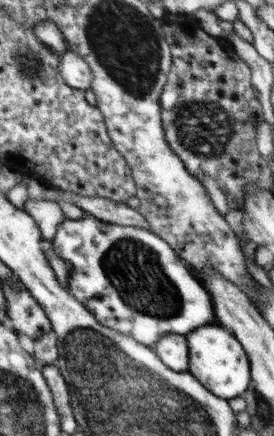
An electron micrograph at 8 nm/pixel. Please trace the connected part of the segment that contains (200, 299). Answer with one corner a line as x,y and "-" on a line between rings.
85,214
80,219
65,219
50,244
68,266
70,293
103,325
128,334
137,343
153,347
166,334
184,337
197,327
215,320
212,298
200,278
177,256
172,246
153,231
136,226
121,226

